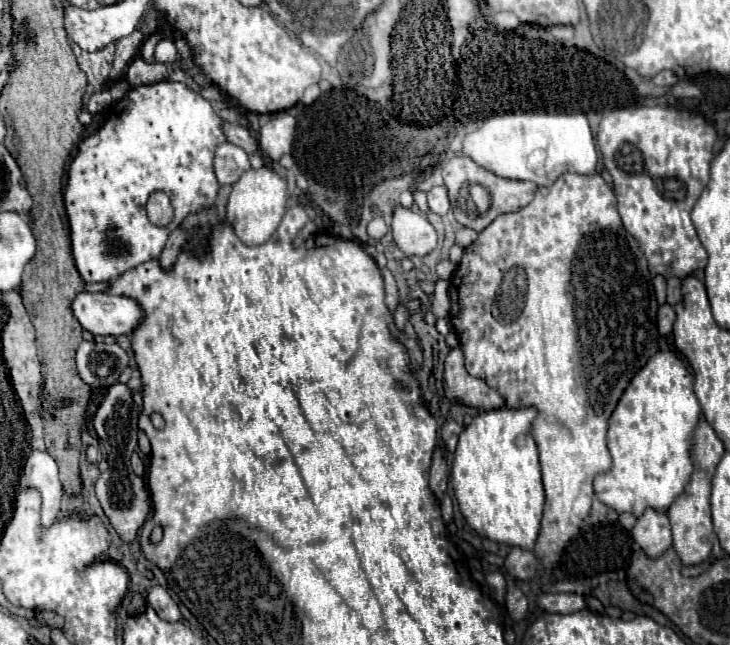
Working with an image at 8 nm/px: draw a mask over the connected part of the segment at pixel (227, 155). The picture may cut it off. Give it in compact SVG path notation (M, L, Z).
M221 144L221 148L217 148L215 152L215 174L219 184L235 184L243 172L247 172L251 168L249 164L249 156L243 148L235 146L235 144Z

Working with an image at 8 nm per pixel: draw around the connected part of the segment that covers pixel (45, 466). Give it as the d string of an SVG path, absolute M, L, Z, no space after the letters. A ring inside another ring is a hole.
M33 452L27 458L25 476L27 484L31 488L37 488L43 496L43 508L41 508L43 524L45 526L53 524L53 520L61 512L61 494L63 494L57 462L47 452Z

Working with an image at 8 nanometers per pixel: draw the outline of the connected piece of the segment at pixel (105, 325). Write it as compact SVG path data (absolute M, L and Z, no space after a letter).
M81 292L73 302L73 312L79 324L95 336L131 336L143 320L137 300L107 292Z

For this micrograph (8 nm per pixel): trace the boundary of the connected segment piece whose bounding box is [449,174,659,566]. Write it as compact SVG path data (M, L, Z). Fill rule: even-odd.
M563 174L557 182L549 188L541 186L535 192L535 198L517 212L507 212L497 216L481 234L479 238L465 248L463 258L449 280L449 298L451 298L451 324L457 332L461 350L465 354L465 368L471 376L485 380L493 390L497 390L507 408L535 408L537 418L531 424L531 434L539 448L541 458L541 472L545 484L545 510L541 520L541 532L533 546L533 554L537 556L539 564L543 566L557 566L561 560L561 552L571 542L573 536L581 530L581 522L591 512L593 502L593 480L595 476L607 472L611 468L611 456L607 450L607 420L613 414L621 394L633 380L633 376L647 364L651 356L657 354L659 332L657 332L657 300L651 296L651 274L647 270L647 260L639 250L639 242L623 228L623 222L617 212L617 200L613 188L605 184L601 174L581 176L581 174Z

